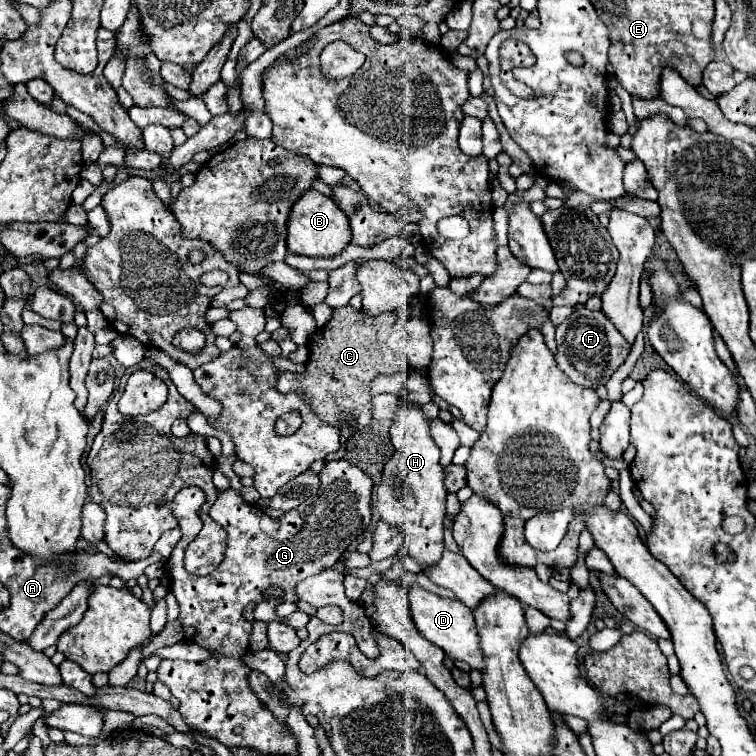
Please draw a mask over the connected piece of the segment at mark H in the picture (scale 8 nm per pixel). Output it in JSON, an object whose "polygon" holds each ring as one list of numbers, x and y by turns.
{"polygon":[[408,392,400,394,402,408,390,428,390,440,396,446,394,456,386,462,382,482,376,486,376,508,382,522,398,528,404,536,404,546,422,570,436,564,444,550,444,468,440,466,440,448,430,436,430,426,420,408,408,402]]}

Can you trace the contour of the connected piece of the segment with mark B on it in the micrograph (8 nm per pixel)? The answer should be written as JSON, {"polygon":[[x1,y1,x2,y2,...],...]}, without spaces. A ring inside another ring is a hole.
{"polygon":[[308,190,304,198,296,202,288,220,288,250,292,254,302,256,322,256,334,258,338,256,352,240,352,230,344,212,336,206,334,200,326,198,316,190]]}

